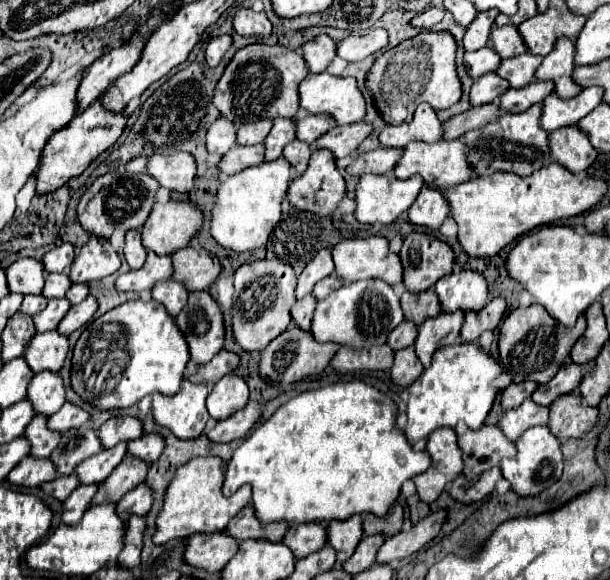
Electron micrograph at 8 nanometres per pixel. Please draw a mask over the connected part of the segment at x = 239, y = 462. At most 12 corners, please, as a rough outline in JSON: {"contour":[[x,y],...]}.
{"contour":[[364,380],[308,390],[226,466],[262,522],[384,516],[428,470]]}

